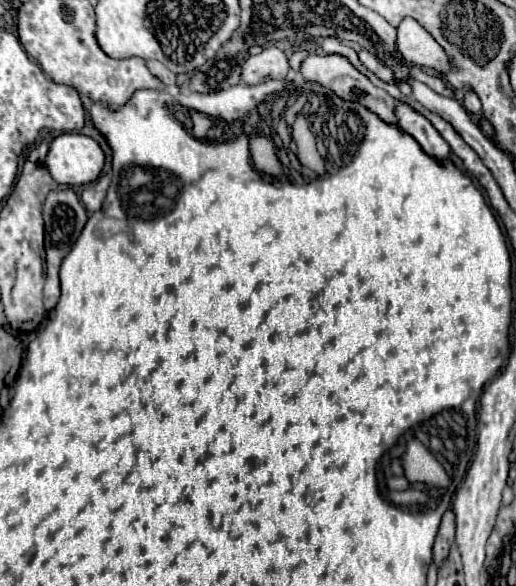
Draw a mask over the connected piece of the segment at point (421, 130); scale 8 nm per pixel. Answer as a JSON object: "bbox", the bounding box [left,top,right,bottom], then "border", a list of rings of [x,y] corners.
{"bbox":[394,100,450,160],"border":[[[396,100],[394,114],[398,118],[398,126],[402,130],[406,130],[410,136],[414,136],[416,142],[424,148],[424,152],[428,152],[430,156],[434,156],[438,160],[450,158],[450,146],[438,134],[438,130],[434,130],[434,126],[430,124],[428,118],[424,118],[420,112],[416,112],[412,106],[408,106],[406,102],[400,102],[400,100]]]}

